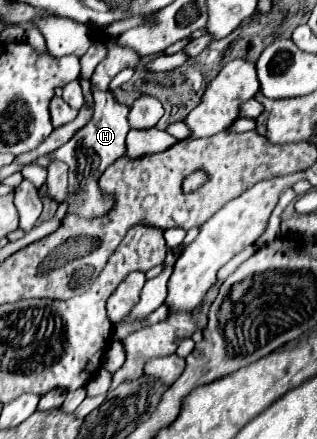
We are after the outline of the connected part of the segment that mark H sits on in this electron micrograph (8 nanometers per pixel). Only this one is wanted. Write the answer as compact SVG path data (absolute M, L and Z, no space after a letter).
M92 90L93 100L96 96L96 108L90 118L90 122L78 130L74 134L74 138L64 144L62 148L58 148L56 152L52 152L52 156L56 160L62 160L68 164L68 194L64 198L64 202L68 204L68 214L76 214L80 218L100 218L104 214L108 214L112 210L112 206L116 204L114 194L104 194L98 186L98 178L100 174L104 174L104 170L108 166L112 166L112 162L116 162L118 158L122 158L126 154L126 134L130 130L128 124L128 106L118 104L112 94L108 92L100 92L100 90Z

